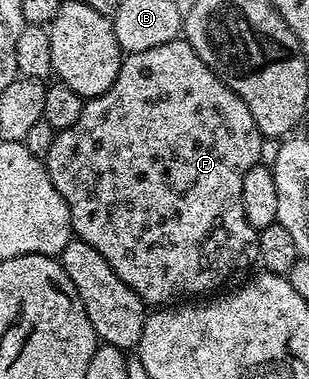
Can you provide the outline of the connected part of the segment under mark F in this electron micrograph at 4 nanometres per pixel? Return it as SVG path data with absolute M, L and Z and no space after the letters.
M179 38L172 42L164 42L164 46L152 46L152 50L131 52L125 57L120 66L120 74L116 74L116 82L104 94L91 96L85 101L80 110L80 118L68 130L57 133L52 142L52 150L44 157L48 174L52 178L52 186L60 190L60 198L70 208L70 227L77 239L88 242L92 250L100 253L100 258L116 270L116 278L124 282L140 299L150 306L166 306L183 298L198 298L201 292L214 294L219 291L225 280L233 278L237 272L250 268L259 263L258 234L259 229L253 228L244 218L244 202L240 202L240 194L244 187L244 174L252 170L262 159L262 131L252 122L252 113L248 106L240 102L240 98L207 66L192 50L192 46Z

